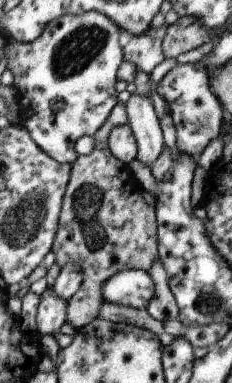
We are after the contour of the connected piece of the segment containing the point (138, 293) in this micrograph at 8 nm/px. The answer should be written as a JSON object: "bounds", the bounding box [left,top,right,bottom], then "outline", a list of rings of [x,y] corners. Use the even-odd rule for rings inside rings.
{"bounds":[101,269,155,308],"outline":[[[123,269],[107,277],[101,283],[103,302],[130,306],[131,308],[145,308],[149,299],[155,296],[153,283],[149,275],[141,269]]]}

